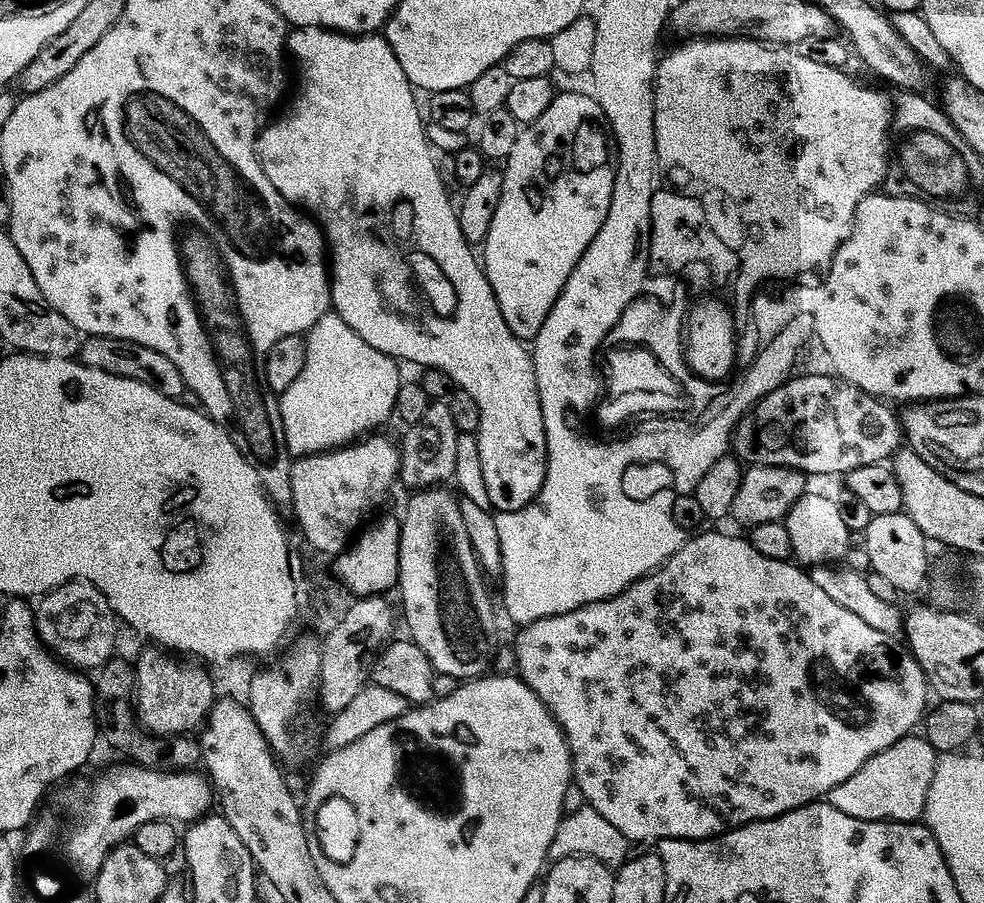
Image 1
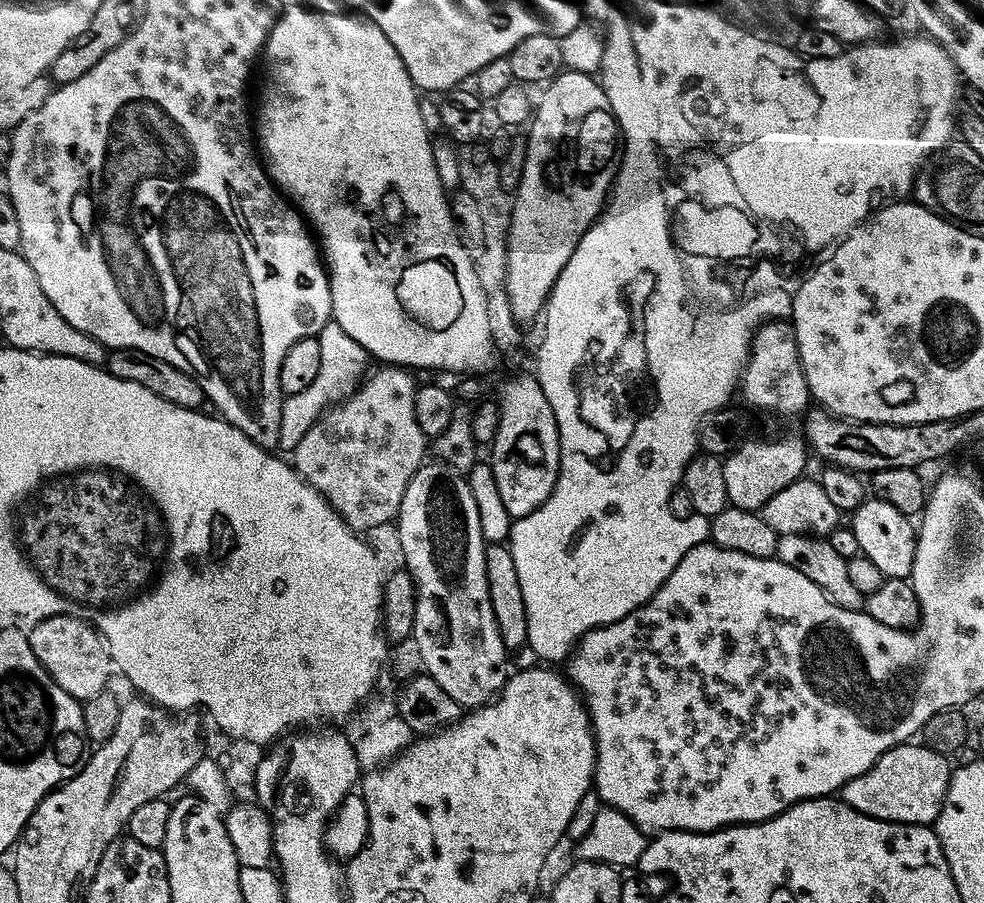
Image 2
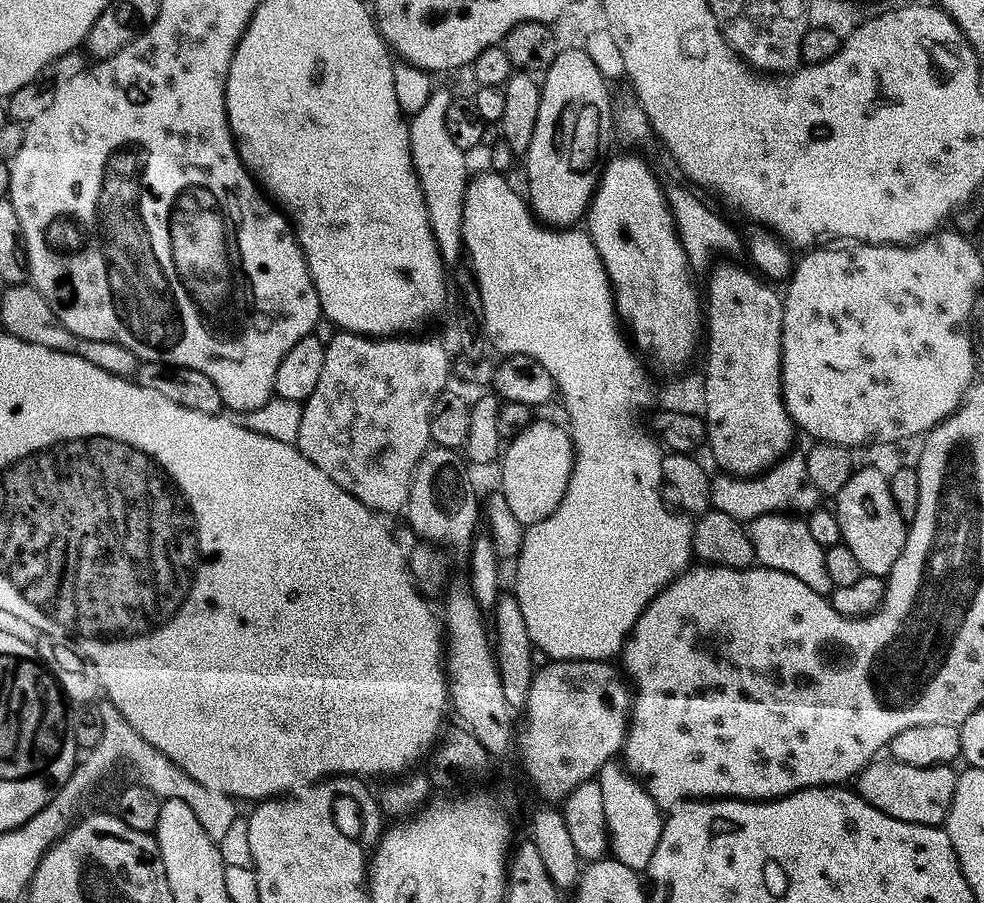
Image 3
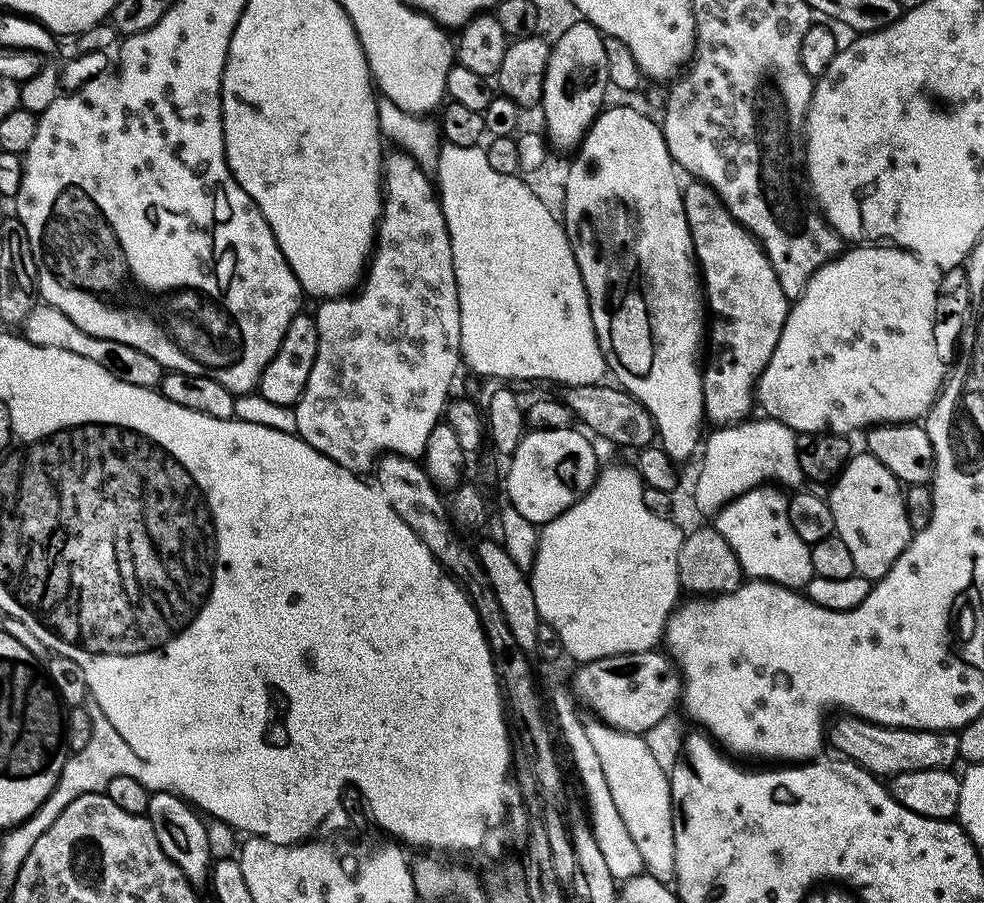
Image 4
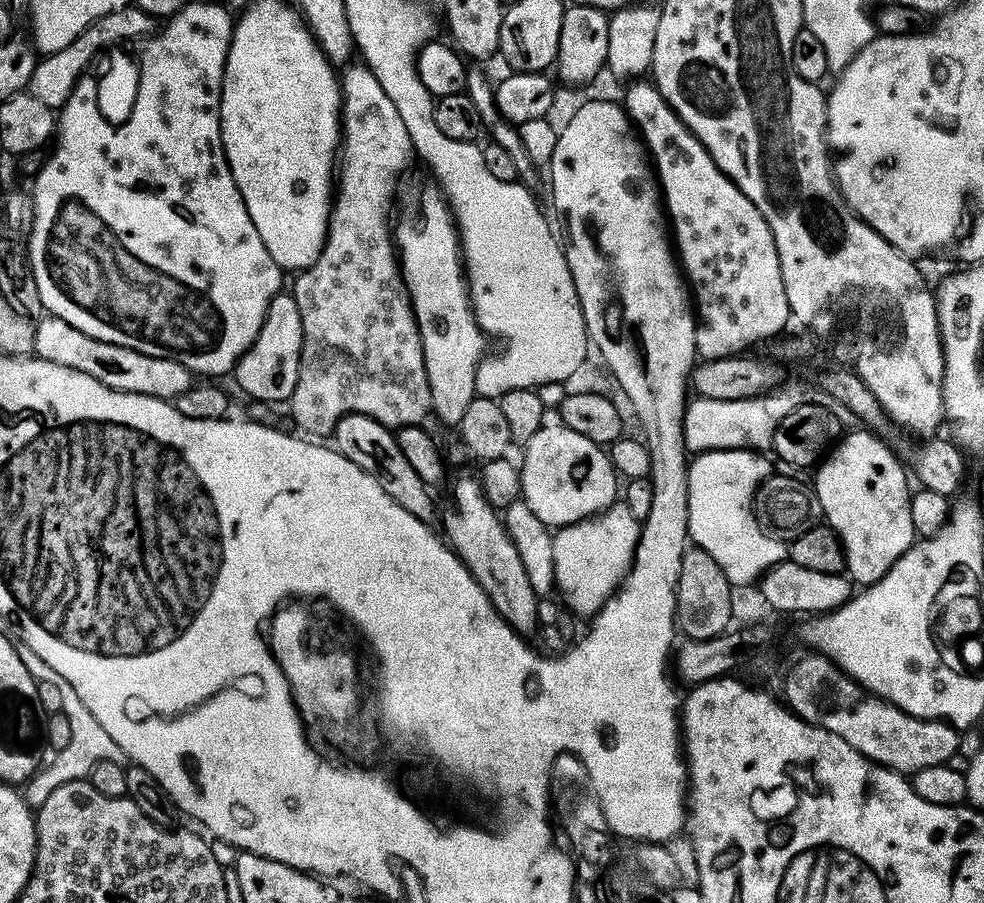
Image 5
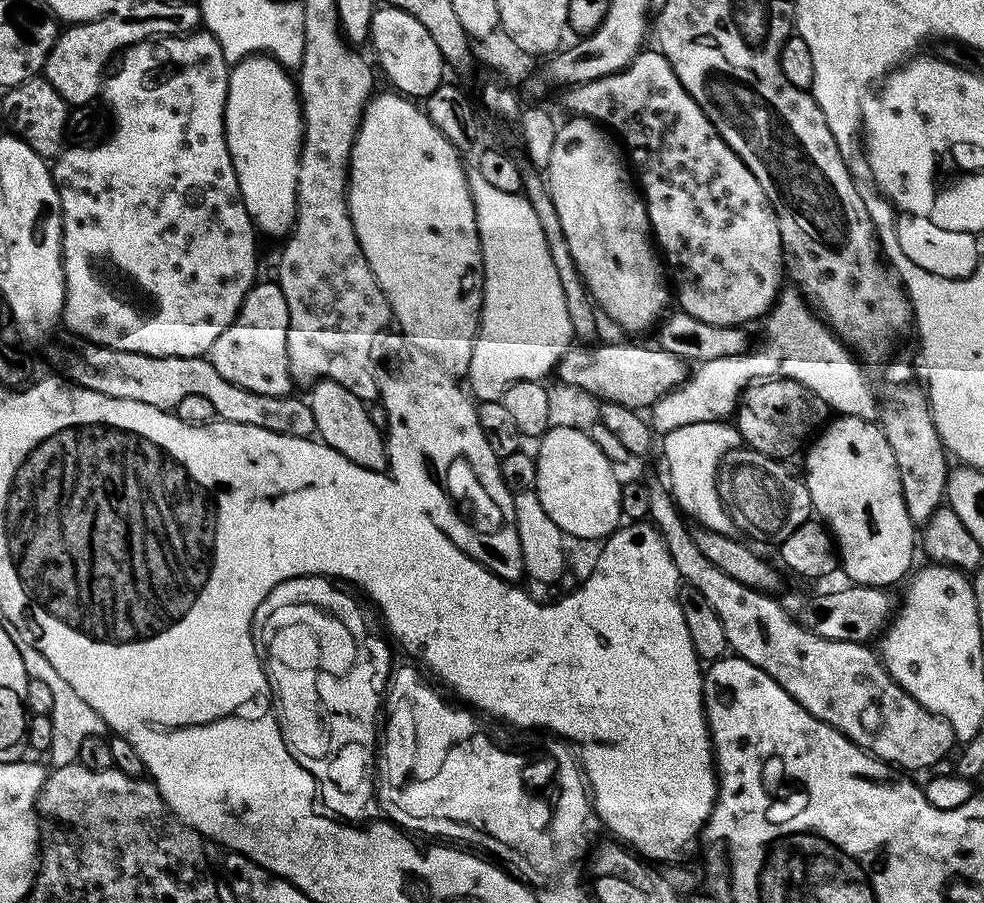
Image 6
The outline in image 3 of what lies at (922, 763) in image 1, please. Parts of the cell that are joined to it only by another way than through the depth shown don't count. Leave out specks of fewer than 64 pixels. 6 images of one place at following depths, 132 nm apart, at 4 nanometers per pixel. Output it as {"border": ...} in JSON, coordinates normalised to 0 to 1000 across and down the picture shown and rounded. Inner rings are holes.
{"border":[[[891,839],[869,860],[868,873],[877,886],[884,888],[884,893],[896,897],[896,901],[904,906],[926,913],[955,915],[963,906],[970,884],[974,863],[973,852],[970,852],[971,849],[961,846],[934,850],[905,839]]]}

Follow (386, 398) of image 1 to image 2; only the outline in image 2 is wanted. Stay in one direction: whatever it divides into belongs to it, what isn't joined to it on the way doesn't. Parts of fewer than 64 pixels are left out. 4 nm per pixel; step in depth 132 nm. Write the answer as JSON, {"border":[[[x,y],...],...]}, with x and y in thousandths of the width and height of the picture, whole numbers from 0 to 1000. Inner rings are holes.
{"border":[[[334,357],[325,368],[323,375],[327,383],[327,401],[323,405],[323,419],[319,419],[319,423],[315,427],[311,427],[311,432],[307,432],[307,436],[289,441],[287,463],[285,464],[284,495],[286,497],[301,496],[307,481],[311,481],[311,476],[315,476],[315,472],[319,472],[319,467],[337,451],[339,444],[353,439],[356,432],[363,429],[364,422],[367,420],[366,412],[373,413],[375,411],[374,389],[368,383],[364,383],[364,379],[360,379],[360,374],[356,374],[356,370],[352,370],[352,365],[348,365],[348,361]]]}

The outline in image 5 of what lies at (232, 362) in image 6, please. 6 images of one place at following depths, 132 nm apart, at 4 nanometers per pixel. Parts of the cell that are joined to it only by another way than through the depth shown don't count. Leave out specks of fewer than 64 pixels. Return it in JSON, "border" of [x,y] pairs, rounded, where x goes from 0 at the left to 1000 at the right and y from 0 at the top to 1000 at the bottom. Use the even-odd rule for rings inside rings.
{"border":[[[287,321],[274,334],[262,374],[258,374],[258,379],[240,402],[238,417],[241,427],[260,445],[296,444],[297,433],[303,423],[308,378],[307,348],[303,348],[303,334],[299,334],[296,322]]]}

